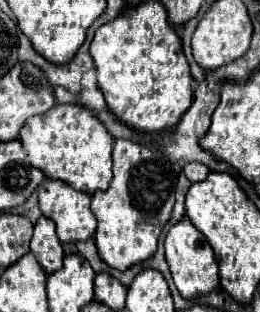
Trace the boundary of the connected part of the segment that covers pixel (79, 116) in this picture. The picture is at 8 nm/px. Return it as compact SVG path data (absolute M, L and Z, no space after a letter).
M53 105L47 113L37 115L23 125L19 141L23 143L33 167L41 169L47 177L65 181L77 191L91 195L107 189L111 183L113 137L97 115L83 105Z

